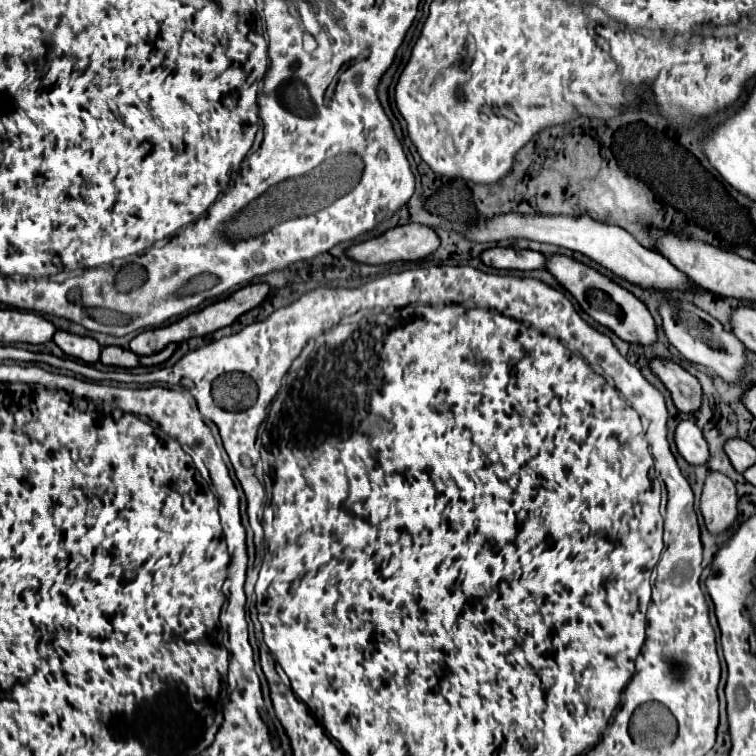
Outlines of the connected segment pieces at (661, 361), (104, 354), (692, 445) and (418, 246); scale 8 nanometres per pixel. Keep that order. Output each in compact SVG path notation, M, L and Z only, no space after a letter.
M653 358L649 362L651 372L663 382L663 386L671 392L673 404L679 412L695 412L701 406L701 386L695 376L683 370L679 364L667 358Z
M105 346L101 350L101 362L107 366L135 368L139 364L139 356L127 348L121 348L121 346Z
M681 420L675 430L675 444L679 454L693 466L703 464L709 458L707 442L701 428L693 420Z
M407 224L349 246L347 256L363 264L387 264L397 260L421 260L433 254L437 246L439 236L429 226Z

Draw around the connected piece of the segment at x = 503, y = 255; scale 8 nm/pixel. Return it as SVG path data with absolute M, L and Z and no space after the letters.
M489 248L481 254L485 266L497 270L537 270L545 266L545 256L533 250L515 250L515 248Z

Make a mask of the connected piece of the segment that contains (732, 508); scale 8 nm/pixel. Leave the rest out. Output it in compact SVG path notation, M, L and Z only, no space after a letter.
M709 472L703 484L699 508L711 534L727 530L737 518L737 492L731 478L721 472Z

